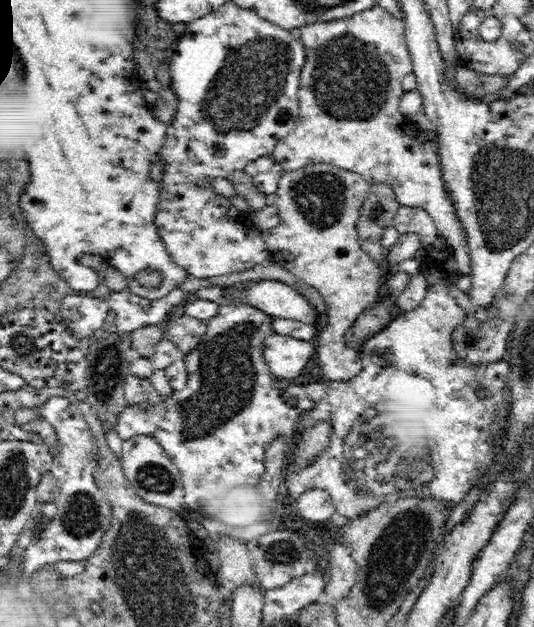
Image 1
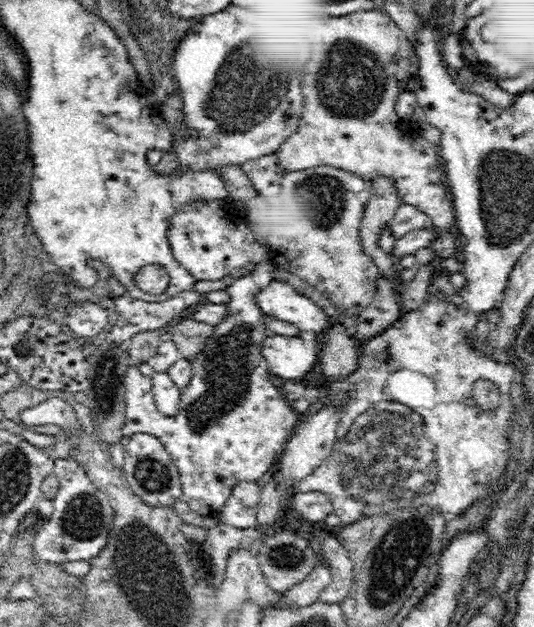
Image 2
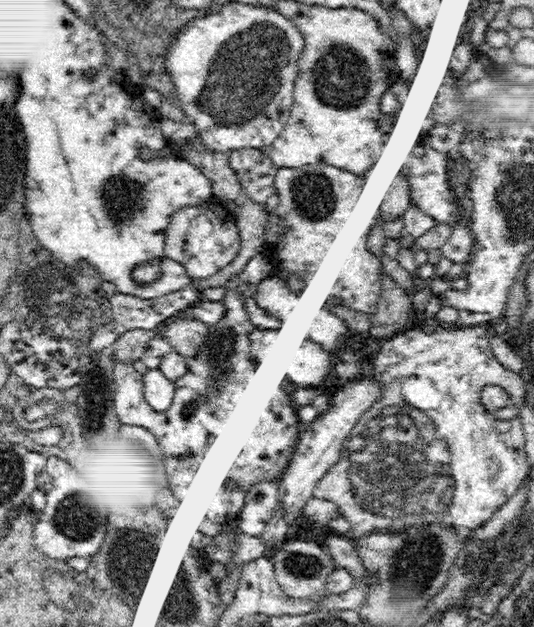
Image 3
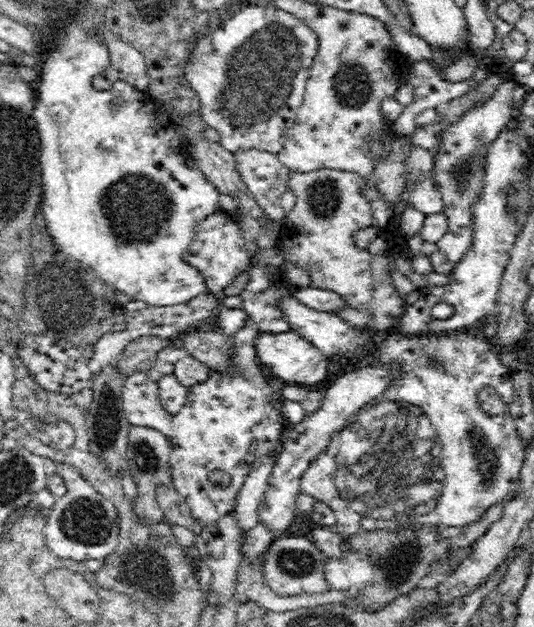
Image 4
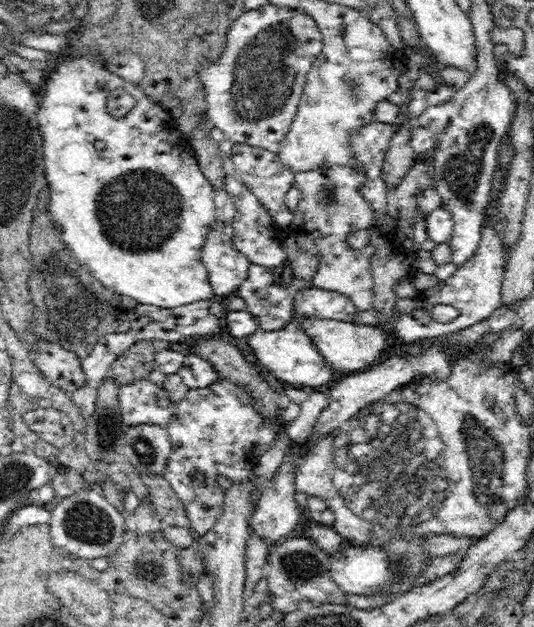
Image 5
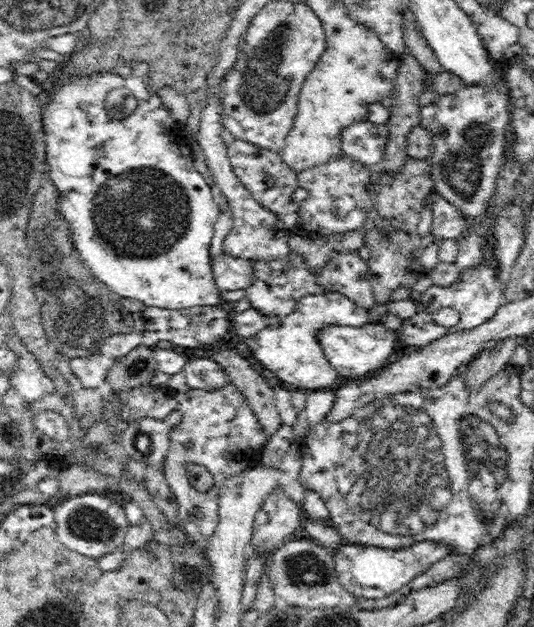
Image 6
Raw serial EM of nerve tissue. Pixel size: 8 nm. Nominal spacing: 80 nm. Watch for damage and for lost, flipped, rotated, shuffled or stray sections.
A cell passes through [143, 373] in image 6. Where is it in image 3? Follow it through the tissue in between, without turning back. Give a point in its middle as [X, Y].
[130, 348]

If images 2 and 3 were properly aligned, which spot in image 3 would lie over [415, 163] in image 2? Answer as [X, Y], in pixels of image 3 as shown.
[425, 168]

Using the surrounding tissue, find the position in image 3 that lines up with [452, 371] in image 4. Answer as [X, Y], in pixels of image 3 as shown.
[460, 375]

